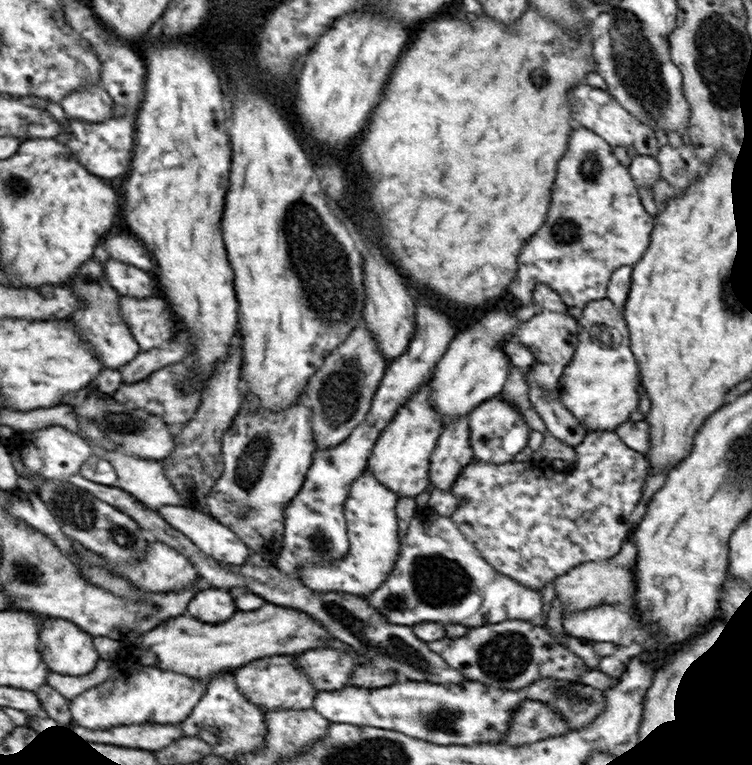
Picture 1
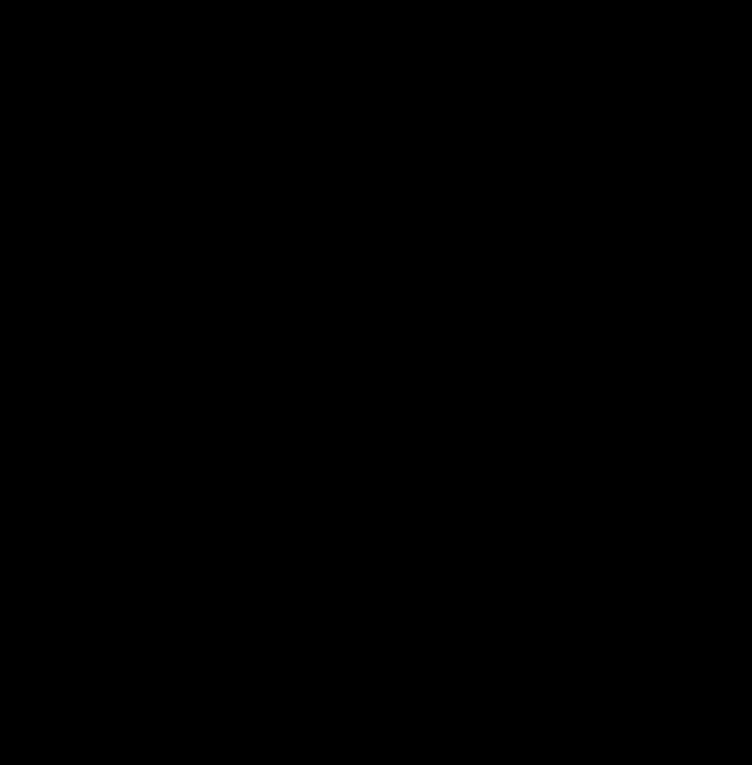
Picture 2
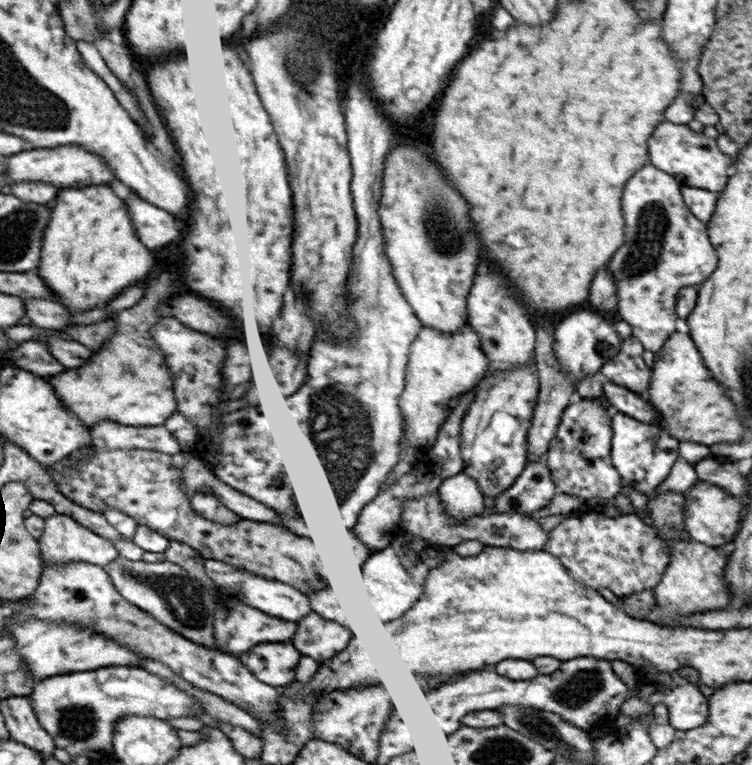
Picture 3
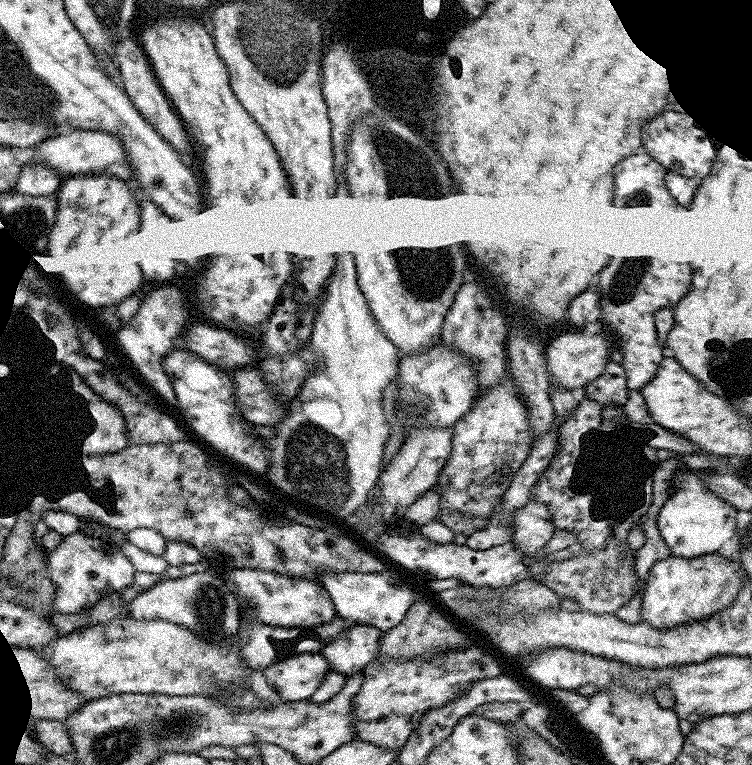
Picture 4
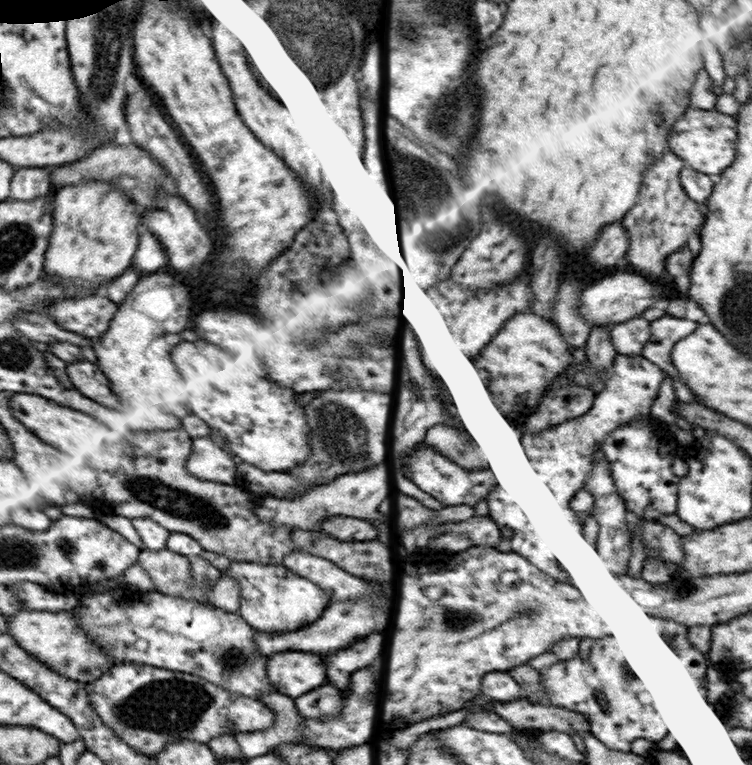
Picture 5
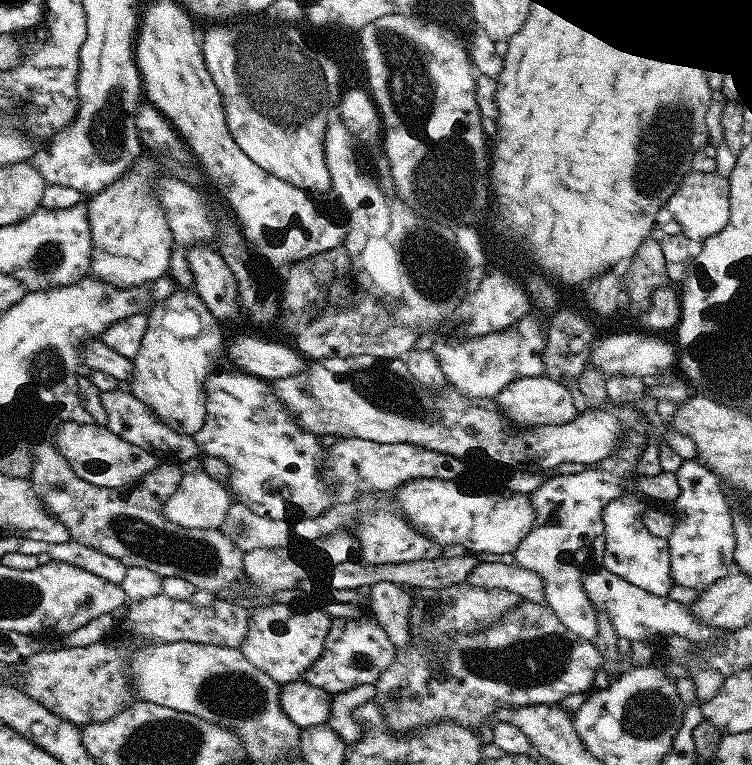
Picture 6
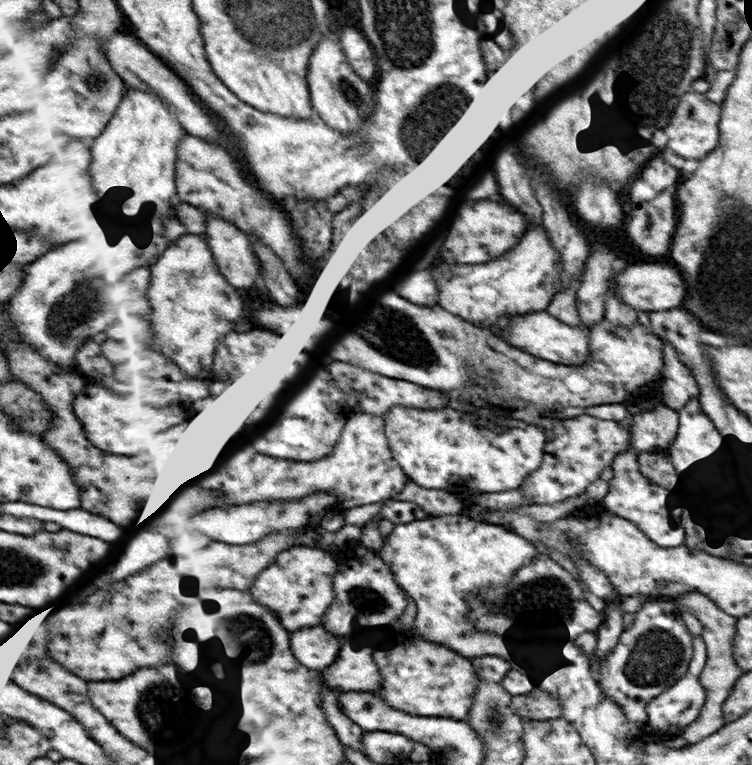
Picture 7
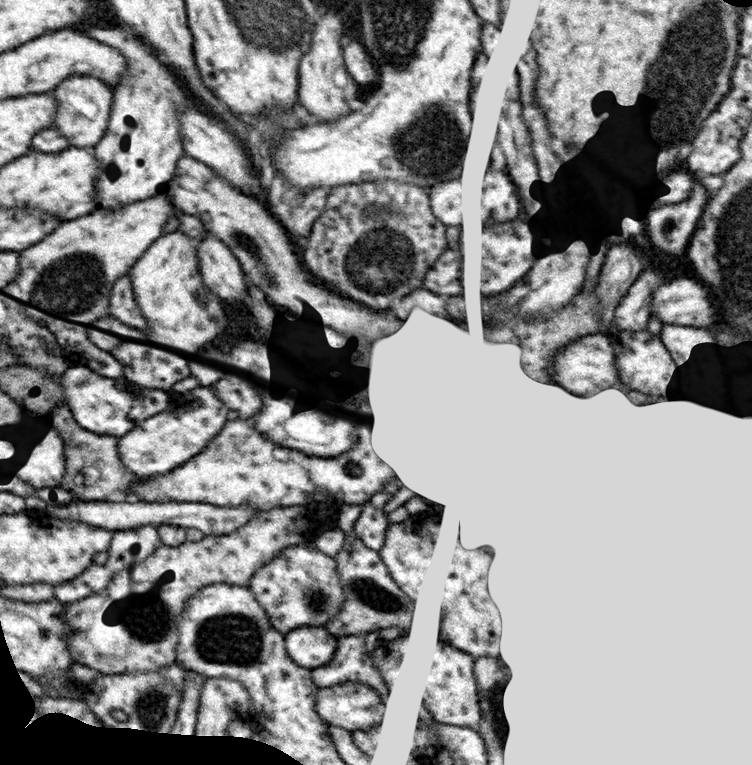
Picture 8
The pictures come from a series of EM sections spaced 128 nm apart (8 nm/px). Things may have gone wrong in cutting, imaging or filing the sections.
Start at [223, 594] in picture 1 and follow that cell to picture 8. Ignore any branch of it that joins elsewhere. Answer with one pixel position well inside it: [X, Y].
[313, 648]

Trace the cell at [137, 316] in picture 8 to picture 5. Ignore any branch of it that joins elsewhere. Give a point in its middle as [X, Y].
[88, 316]

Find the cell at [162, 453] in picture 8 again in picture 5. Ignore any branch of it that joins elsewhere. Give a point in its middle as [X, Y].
[212, 462]

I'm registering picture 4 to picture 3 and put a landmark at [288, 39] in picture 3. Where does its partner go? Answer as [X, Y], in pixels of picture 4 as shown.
[263, 31]

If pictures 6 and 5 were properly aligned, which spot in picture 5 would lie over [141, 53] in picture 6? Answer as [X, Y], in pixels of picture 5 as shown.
[130, 22]

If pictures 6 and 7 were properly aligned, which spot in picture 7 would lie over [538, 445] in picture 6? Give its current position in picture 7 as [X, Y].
[533, 384]

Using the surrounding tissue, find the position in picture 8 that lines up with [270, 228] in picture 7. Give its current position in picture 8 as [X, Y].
[247, 232]

